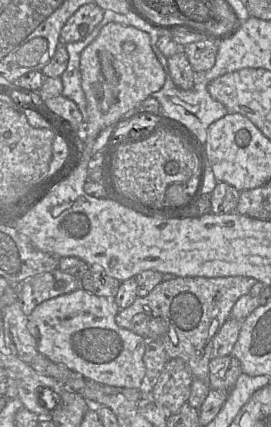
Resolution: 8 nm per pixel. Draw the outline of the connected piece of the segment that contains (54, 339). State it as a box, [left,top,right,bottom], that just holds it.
[27,287,146,389]

